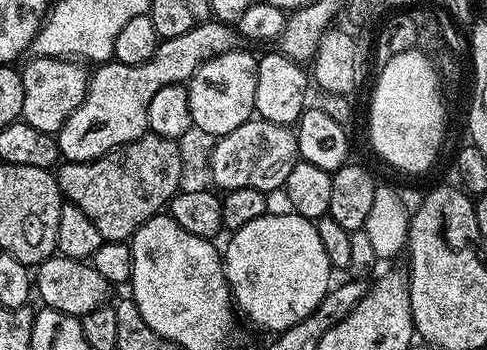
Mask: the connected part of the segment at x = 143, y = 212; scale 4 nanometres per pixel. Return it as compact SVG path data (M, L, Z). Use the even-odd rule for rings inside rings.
M147 132L93 161L61 164L55 170L61 198L83 211L105 241L128 241L142 223L157 216L181 192L184 157L180 145L179 140L171 141Z

